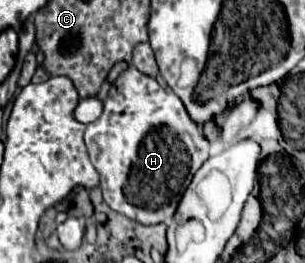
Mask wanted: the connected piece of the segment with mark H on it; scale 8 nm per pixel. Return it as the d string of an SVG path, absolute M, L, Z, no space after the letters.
M135 66L121 72L111 84L103 114L87 124L85 144L101 176L103 200L115 212L141 224L169 220L193 174L209 158L209 142L189 118L183 102Z

